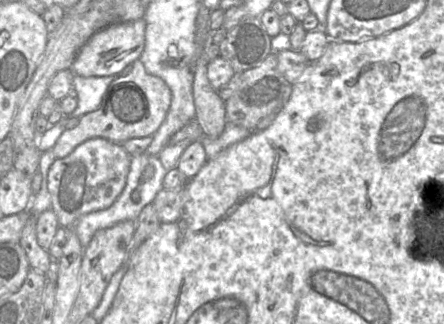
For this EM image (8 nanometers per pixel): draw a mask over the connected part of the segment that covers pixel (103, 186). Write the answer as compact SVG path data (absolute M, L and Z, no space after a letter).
M97 137L84 141L68 156L56 159L48 172L48 190L51 195L51 208L61 227L73 227L83 215L110 207L123 191L129 173L131 155L122 144Z

